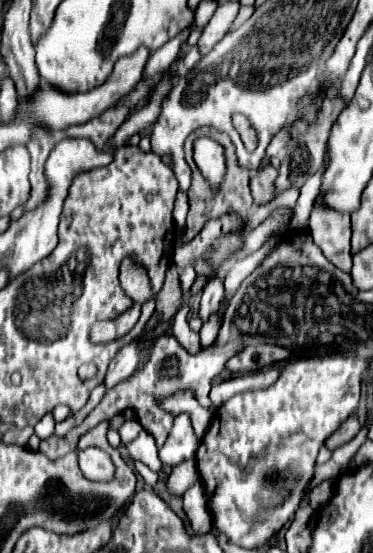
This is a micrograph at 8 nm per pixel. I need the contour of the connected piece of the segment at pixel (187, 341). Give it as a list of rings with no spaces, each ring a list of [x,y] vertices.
[[[186,304],[178,311],[172,331],[174,331],[176,339],[180,341],[180,345],[182,345],[188,353],[198,353],[198,351],[202,349],[202,345],[200,345],[200,335],[190,329],[187,319],[191,310],[192,308]]]

